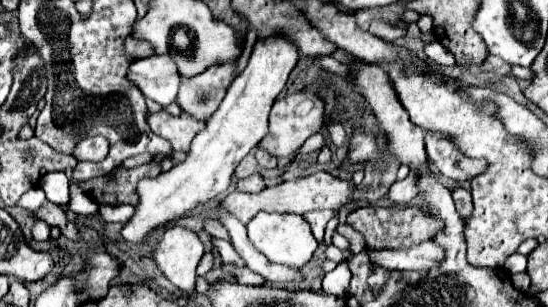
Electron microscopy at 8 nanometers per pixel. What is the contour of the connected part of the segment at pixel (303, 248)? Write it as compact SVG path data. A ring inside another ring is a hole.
M259 212L249 224L247 224L247 236L251 244L267 256L269 262L273 264L285 264L289 268L301 268L305 266L313 252L317 250L317 240L311 234L309 224L297 216L297 214L277 214L277 212Z

